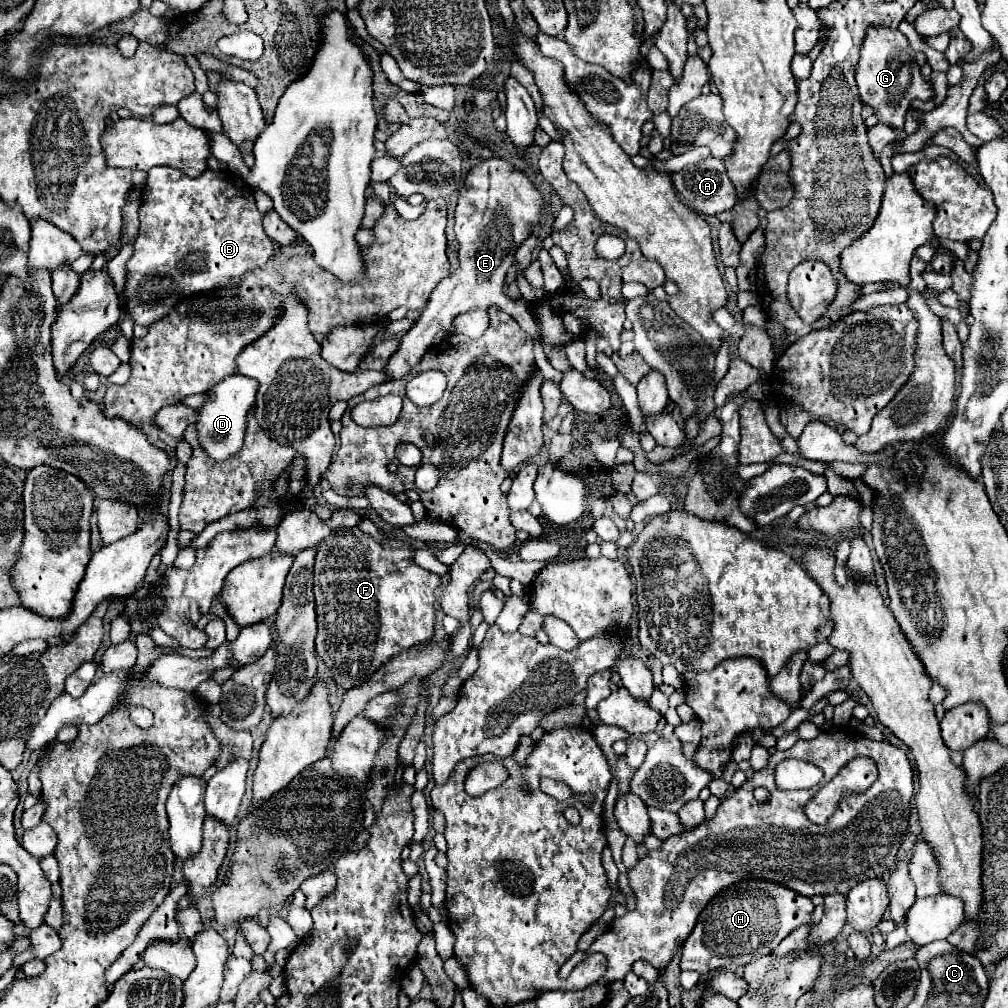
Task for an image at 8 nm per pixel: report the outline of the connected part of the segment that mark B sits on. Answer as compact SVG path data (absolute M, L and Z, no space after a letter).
M153 167L143 187L143 203L139 207L141 229L135 239L135 253L127 263L127 301L133 321L151 327L185 297L225 287L233 277L243 277L249 269L263 267L275 255L275 243L265 235L261 217L263 213L255 207L253 191L231 171L207 169L201 177L189 179L173 167Z

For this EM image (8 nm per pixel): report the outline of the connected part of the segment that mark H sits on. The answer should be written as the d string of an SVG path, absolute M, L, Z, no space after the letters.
M743 881L729 891L717 895L705 911L701 911L695 929L683 945L681 953L681 971L693 969L701 975L711 969L729 967L729 965L745 965L763 955L769 955L777 949L777 945L799 925L811 921L815 905L809 897L797 895L787 887L769 881Z

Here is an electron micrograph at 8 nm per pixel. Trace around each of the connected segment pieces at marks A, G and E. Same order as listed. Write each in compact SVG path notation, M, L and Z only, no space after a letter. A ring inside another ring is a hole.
M707 157L705 161L675 173L673 185L689 205L707 215L729 211L737 203L725 159Z
M867 27L859 53L861 53L861 59L857 63L855 79L857 79L861 101L875 111L881 123L887 123L893 129L903 129L909 103L913 99L927 101L933 97L931 83L923 81L919 73L919 65L913 59L915 55L913 49L897 29Z
M491 157L479 161L465 177L465 185L459 191L457 207L455 207L455 235L459 241L459 269L453 271L447 279L443 279L429 297L427 307L421 311L415 325L401 337L397 351L391 355L385 373L387 379L401 379L407 375L423 357L423 353L433 345L433 337L437 333L447 333L453 325L453 319L461 313L487 309L491 305L509 311L527 329L531 335L537 331L533 327L533 317L529 315L527 301L513 301L501 289L505 283L507 269L513 265L515 251L525 239L521 229L531 229L541 221L545 209L545 199L535 183L517 167L507 163L505 159Z

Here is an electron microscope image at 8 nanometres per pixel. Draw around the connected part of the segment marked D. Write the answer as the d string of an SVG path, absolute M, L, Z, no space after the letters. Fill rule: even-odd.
M231 375L229 379L223 379L221 383L217 383L217 387L211 387L207 391L207 401L197 415L197 433L201 439L201 447L205 447L205 451L213 459L225 461L229 455L241 449L243 435L245 435L245 417L251 405L255 403L257 387L259 387L257 379L253 377Z

